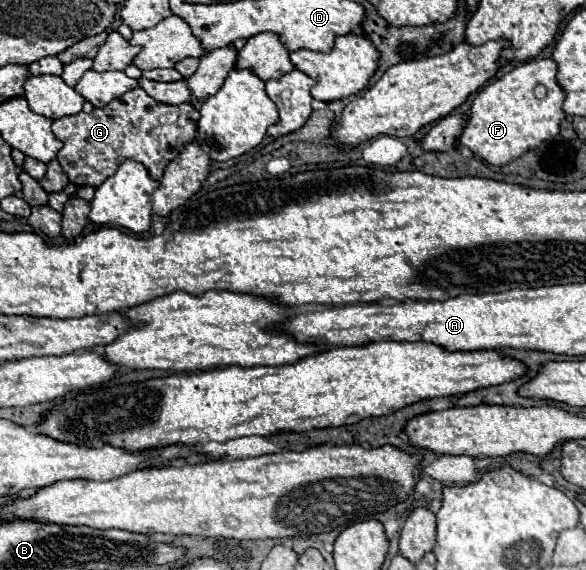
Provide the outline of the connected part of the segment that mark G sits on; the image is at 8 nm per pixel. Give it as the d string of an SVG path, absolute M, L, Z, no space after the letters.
M134 88L126 92L126 96L112 100L106 108L94 108L92 112L78 112L72 116L64 116L52 122L52 132L56 134L58 140L62 140L62 148L58 150L56 160L60 162L62 170L70 178L72 184L76 186L100 186L106 178L110 178L118 166L124 160L136 160L144 164L152 180L160 180L164 174L164 168L170 160L174 160L182 148L196 138L196 124L198 124L198 110L192 104L178 104L178 106L168 106L160 104L154 98L150 98L142 88Z

